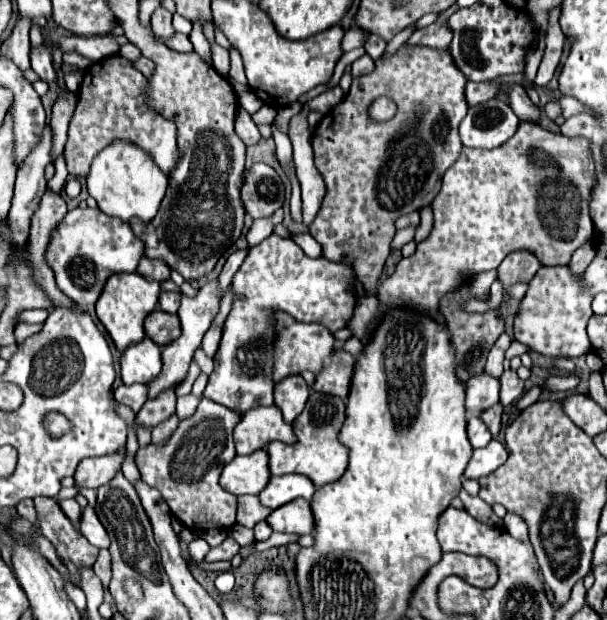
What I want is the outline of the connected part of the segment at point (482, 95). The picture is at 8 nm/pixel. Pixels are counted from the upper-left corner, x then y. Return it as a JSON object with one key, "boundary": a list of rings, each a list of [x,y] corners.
{"boundary":[[[468,81],[468,85],[466,85],[466,101],[468,101],[468,105],[484,103],[484,101],[496,97],[498,89],[500,89],[500,85],[496,81],[484,81],[484,83]]]}

